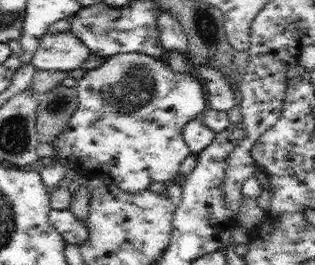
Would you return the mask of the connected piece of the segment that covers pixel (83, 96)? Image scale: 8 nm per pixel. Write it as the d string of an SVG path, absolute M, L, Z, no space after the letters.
M119 53L107 57L105 62L88 70L77 81L76 90L79 106L52 144L55 164L40 172L46 186L59 184L68 170L75 170L87 180L103 178L105 185L117 185L129 194L147 190L151 182L173 180L180 172L181 163L191 155L182 135L183 128L208 110L206 94L199 79L187 71L173 71L165 57L143 53Z

